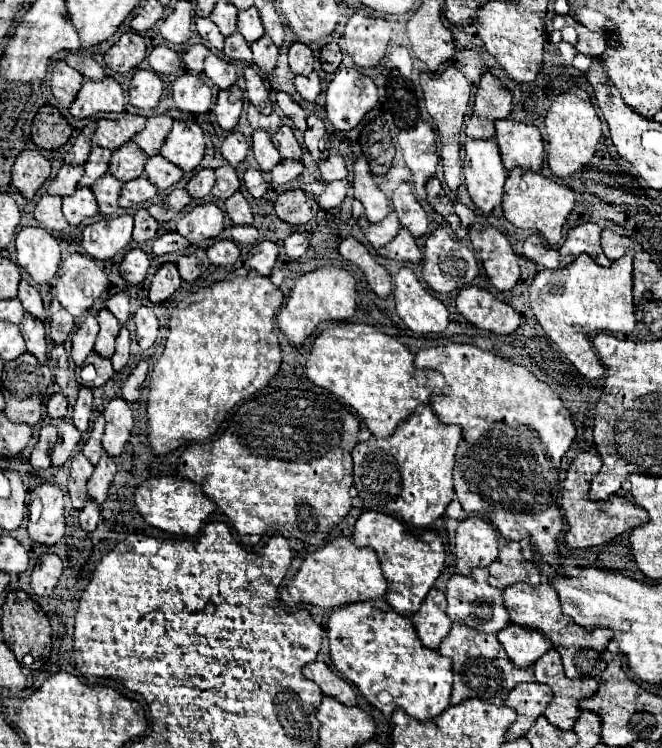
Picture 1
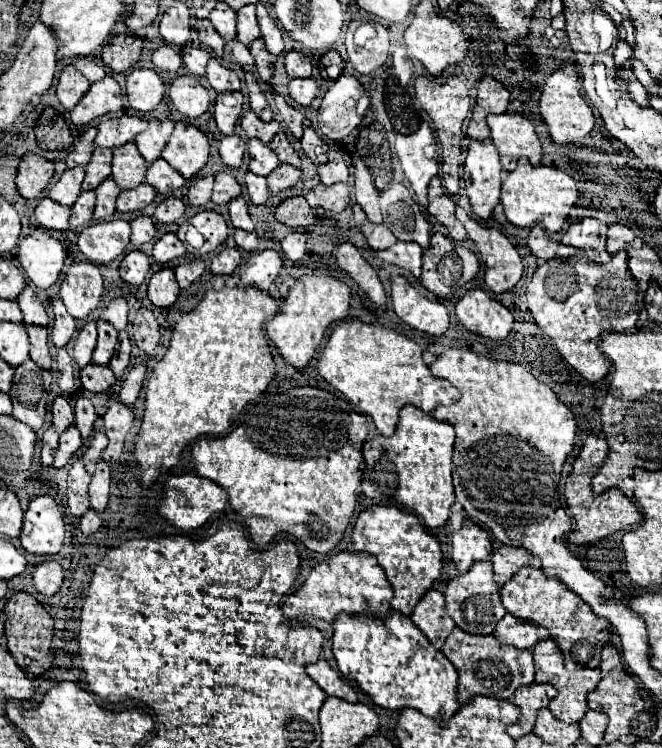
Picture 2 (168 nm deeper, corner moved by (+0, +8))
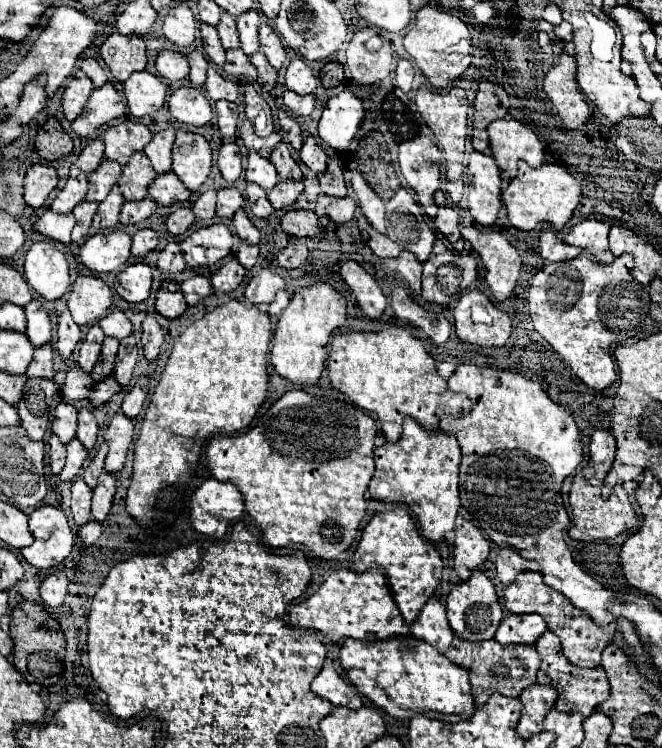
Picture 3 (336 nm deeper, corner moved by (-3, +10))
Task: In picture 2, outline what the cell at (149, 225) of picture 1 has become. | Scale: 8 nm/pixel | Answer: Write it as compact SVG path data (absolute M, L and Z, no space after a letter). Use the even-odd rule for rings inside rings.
M140 216L140 218L132 220L132 234L130 234L132 246L142 246L142 244L152 242L154 234L156 234L156 230L154 230L154 224L148 216Z

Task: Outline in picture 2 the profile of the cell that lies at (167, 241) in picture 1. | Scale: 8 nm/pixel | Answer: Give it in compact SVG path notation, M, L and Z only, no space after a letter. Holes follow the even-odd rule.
M168 232L164 234L156 244L154 244L154 250L152 250L152 258L154 262L158 264L170 264L172 260L180 258L186 254L186 246L178 240L176 234Z

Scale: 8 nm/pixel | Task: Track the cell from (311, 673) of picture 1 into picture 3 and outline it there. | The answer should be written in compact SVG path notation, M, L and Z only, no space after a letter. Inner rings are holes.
M331 664L321 668L321 672L311 682L311 690L317 696L327 698L333 706L345 706L345 708L353 708L353 710L361 708L359 692L349 682L345 682Z

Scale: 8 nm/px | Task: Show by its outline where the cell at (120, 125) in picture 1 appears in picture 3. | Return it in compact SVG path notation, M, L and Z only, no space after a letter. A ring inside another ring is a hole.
M123 120L121 124L109 126L103 132L105 156L111 160L117 160L123 166L133 152L145 148L151 136L153 134L149 132L149 128L135 120Z

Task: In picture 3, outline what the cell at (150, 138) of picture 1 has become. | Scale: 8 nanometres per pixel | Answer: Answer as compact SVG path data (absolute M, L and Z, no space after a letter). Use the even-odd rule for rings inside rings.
M161 130L153 136L153 140L145 146L145 154L151 160L157 174L171 170L171 146L175 140L175 130Z

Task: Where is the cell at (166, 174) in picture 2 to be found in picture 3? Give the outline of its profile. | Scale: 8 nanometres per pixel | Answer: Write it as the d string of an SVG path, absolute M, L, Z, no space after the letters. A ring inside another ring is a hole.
M167 172L167 174L159 174L149 184L149 196L161 206L171 206L171 204L189 200L191 192L183 188L183 182L173 172Z

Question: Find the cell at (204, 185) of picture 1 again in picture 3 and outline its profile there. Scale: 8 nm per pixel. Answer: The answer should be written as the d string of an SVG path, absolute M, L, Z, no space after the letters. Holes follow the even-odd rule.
M205 190L199 194L199 198L193 202L191 210L197 218L213 218L215 216L215 202L217 202L217 192L215 190Z

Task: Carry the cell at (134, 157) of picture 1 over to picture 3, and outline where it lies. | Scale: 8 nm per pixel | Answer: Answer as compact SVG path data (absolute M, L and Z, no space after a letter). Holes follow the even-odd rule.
M133 152L129 162L123 166L123 174L119 178L119 188L125 200L141 200L147 196L147 186L155 178L155 170L143 152Z

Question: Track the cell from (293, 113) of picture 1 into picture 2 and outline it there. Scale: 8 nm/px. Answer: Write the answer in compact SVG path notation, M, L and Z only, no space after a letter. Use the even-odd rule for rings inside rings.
M276 96L276 98L274 98L274 102L276 102L276 108L278 108L278 110L280 110L280 114L282 114L282 120L286 122L288 132L290 132L296 140L300 140L300 138L302 138L302 132L304 132L304 128L302 128L304 114L302 114L300 110L292 108L292 106L282 98L282 96Z

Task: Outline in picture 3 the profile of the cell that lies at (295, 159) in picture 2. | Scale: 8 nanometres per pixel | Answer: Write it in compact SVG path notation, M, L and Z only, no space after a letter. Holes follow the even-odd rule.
M279 142L275 146L275 150L271 152L271 162L275 164L277 172L281 178L295 178L295 180L301 180L303 178L303 172L299 168L299 164L291 158L291 152L289 152L289 144L287 142Z

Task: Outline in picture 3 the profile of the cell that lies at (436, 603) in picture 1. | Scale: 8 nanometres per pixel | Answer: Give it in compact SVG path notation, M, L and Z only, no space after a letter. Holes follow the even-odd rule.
M429 598L425 602L417 620L411 624L411 634L435 646L439 652L449 648L455 632L451 632L445 616L445 606L437 598Z

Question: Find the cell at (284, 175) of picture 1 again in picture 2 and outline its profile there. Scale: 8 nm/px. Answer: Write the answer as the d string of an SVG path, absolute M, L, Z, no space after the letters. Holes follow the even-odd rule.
M280 164L266 180L268 180L268 188L272 194L280 194L286 188L292 188L298 180L300 180L300 170L288 164Z

